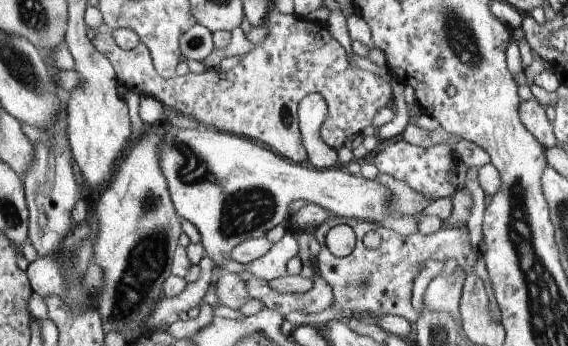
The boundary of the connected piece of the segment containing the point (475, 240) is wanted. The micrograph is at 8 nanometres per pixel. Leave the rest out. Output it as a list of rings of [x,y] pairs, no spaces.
[[[470,167],[468,171],[468,181],[466,181],[466,189],[472,191],[474,195],[474,209],[472,209],[472,215],[470,219],[465,222],[465,226],[468,227],[468,239],[470,239],[470,246],[474,254],[480,258],[482,248],[484,243],[482,243],[482,234],[481,234],[481,221],[483,216],[483,210],[485,206],[485,199],[482,189],[477,182],[477,168]]]

